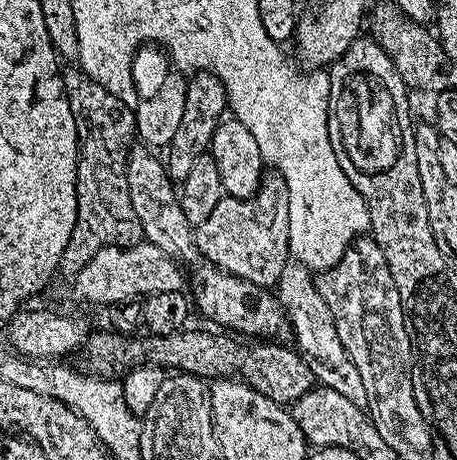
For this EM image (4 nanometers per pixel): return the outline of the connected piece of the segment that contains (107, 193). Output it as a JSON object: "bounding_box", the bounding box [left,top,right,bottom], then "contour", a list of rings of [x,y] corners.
{"bounding_box":[60,68,143,275],"contour":[[[73,68],[62,69],[62,82],[70,96],[80,142],[76,227],[72,231],[72,239],[68,239],[68,247],[64,247],[60,266],[61,272],[67,275],[81,271],[98,249],[109,245],[125,247],[143,240],[140,221],[129,198],[124,164],[136,137],[135,110],[120,103],[120,99],[100,87],[100,83],[90,80],[81,68]]]}

